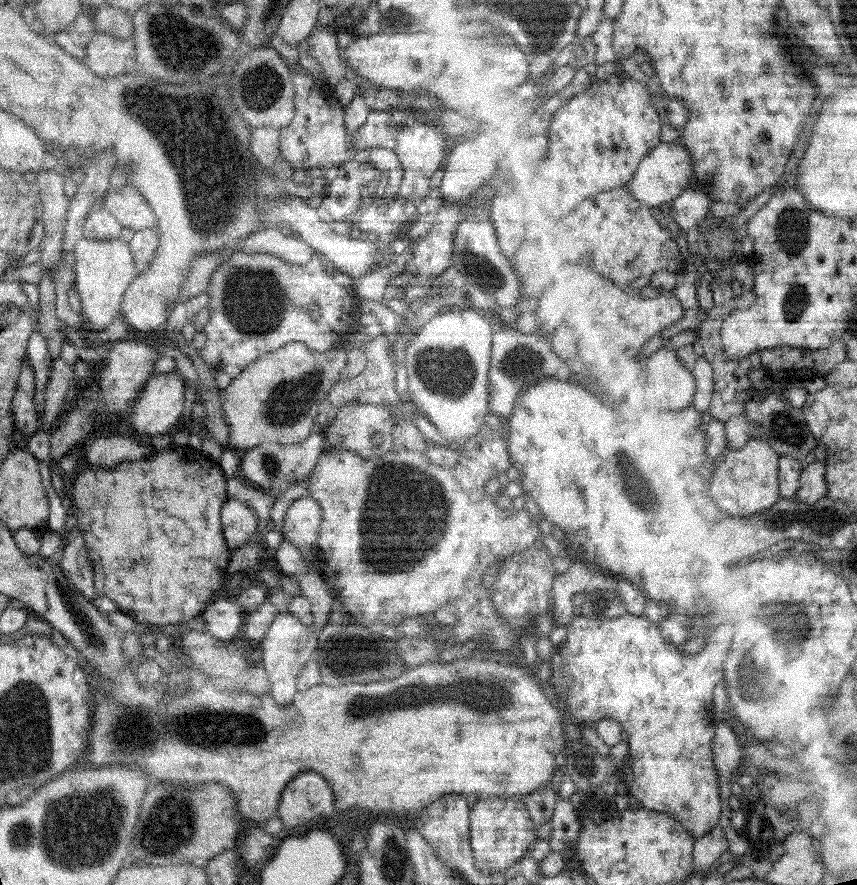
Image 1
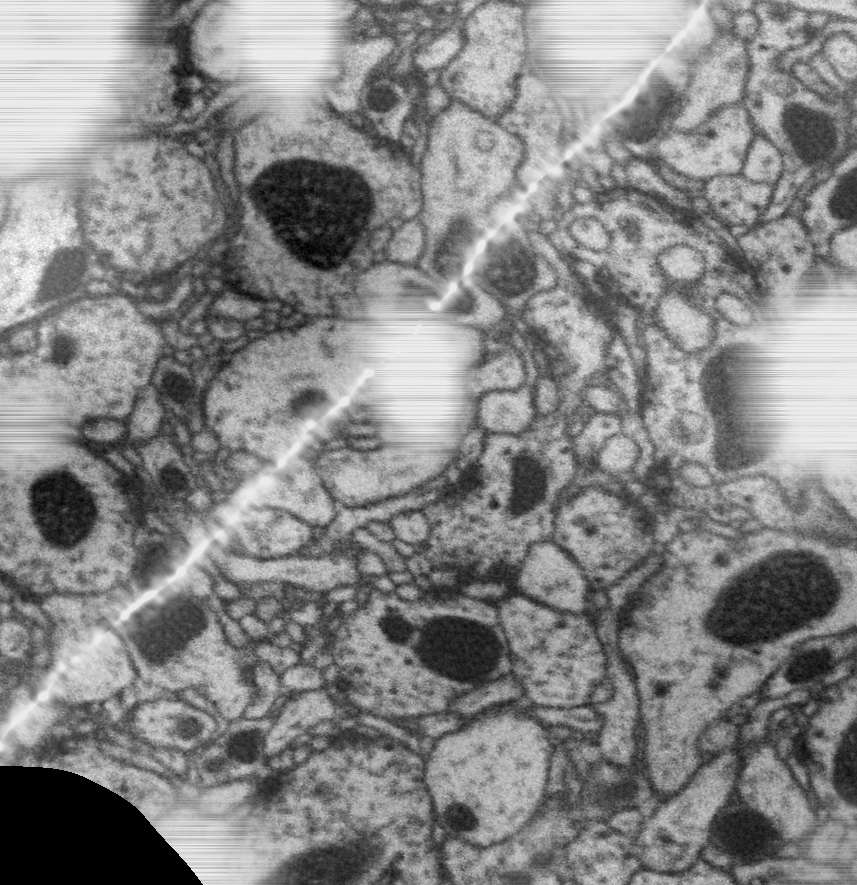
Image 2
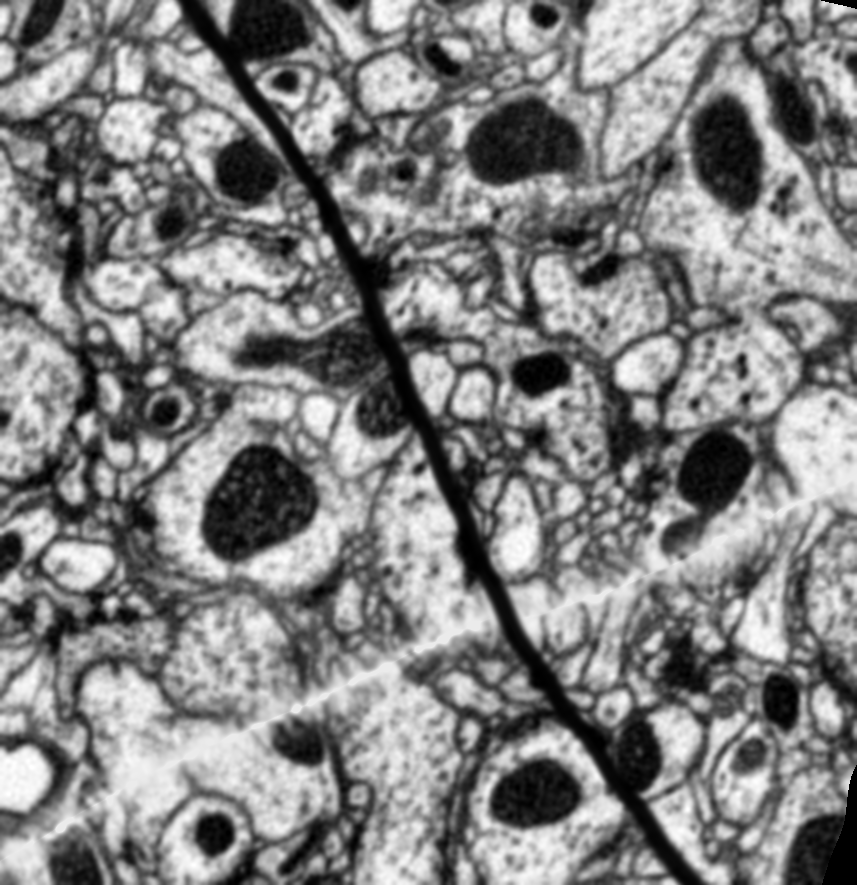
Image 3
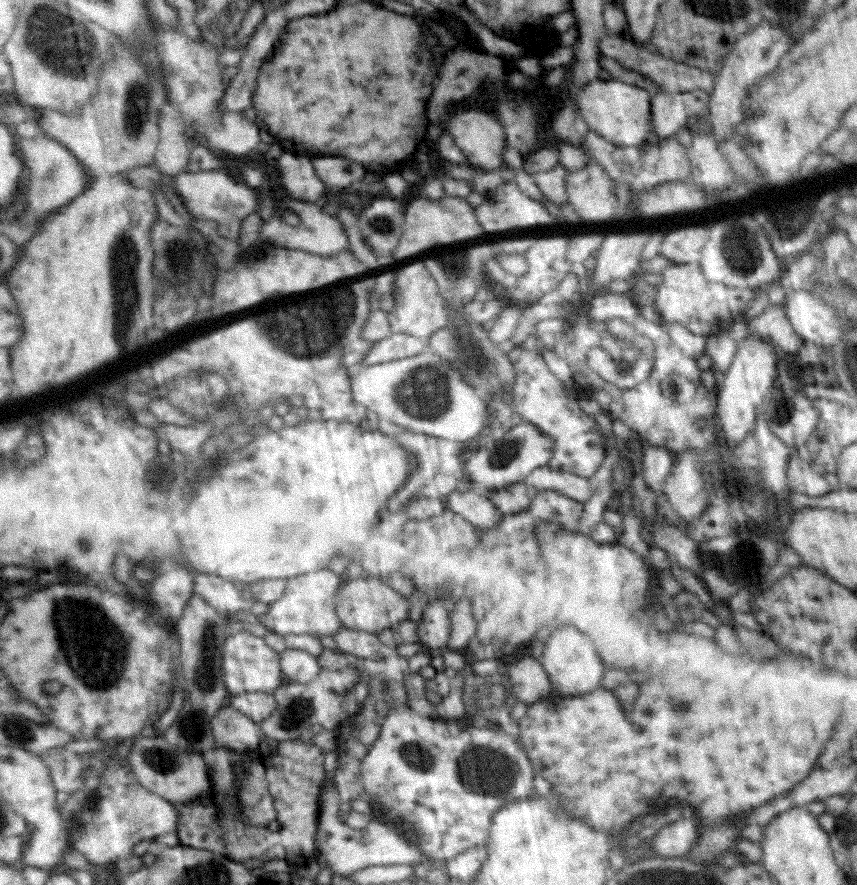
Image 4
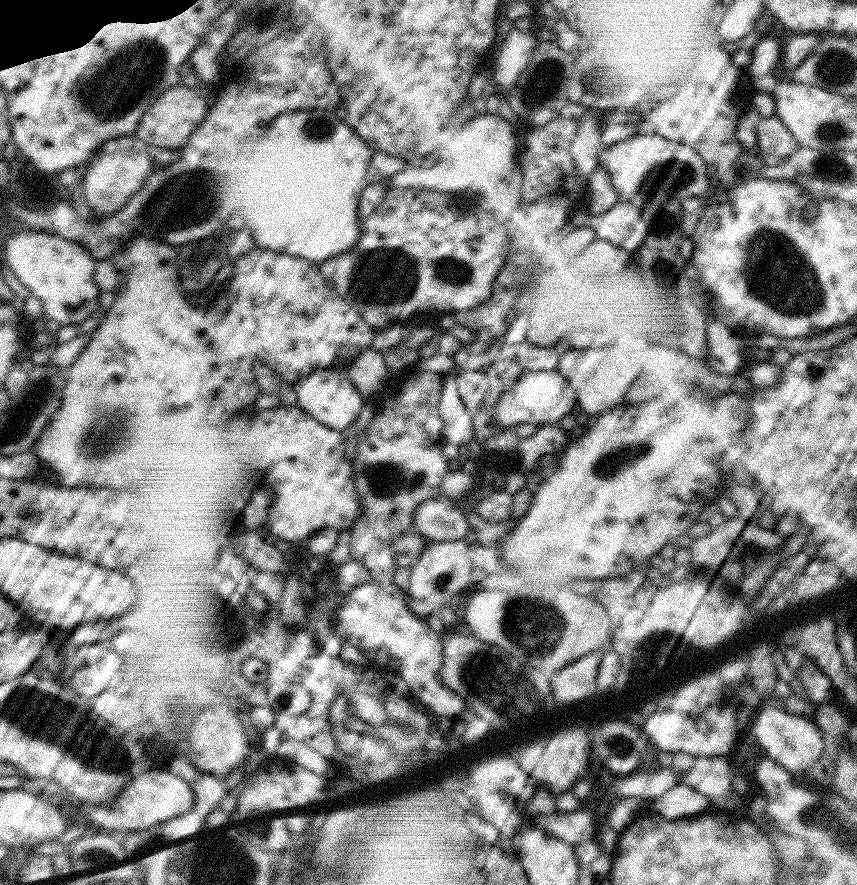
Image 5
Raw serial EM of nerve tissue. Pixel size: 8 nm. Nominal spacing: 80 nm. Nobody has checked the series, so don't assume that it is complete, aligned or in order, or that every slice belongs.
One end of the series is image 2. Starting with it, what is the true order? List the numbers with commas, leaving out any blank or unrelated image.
2, 3, 5, 4, 1

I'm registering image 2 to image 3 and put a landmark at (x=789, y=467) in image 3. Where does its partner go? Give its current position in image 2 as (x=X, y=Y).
(x=475, y=719)

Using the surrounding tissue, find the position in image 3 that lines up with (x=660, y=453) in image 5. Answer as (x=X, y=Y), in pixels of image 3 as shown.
(x=460, y=602)

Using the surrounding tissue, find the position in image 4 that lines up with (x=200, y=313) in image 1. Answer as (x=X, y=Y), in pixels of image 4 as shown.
(x=549, y=194)

